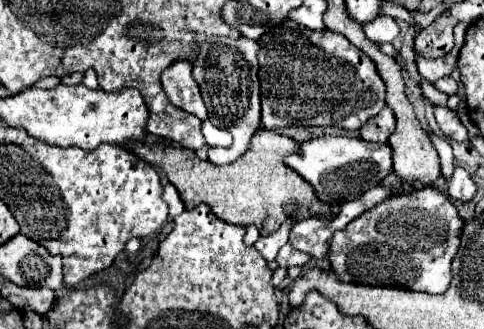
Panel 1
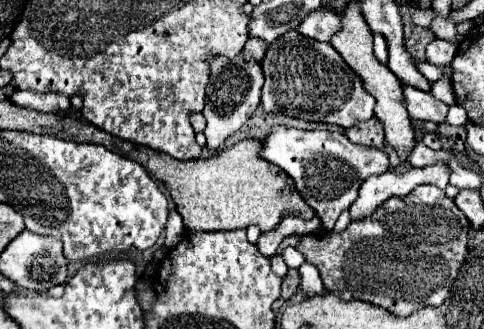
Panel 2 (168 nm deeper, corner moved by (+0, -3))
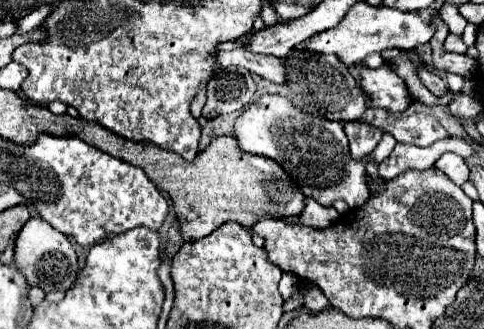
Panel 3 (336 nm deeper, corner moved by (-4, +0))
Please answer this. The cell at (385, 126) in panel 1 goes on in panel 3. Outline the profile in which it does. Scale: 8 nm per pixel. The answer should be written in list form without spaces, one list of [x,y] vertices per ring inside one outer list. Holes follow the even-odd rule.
[[[346,123],[344,131],[348,137],[350,153],[352,153],[352,157],[356,157],[356,161],[362,161],[366,157],[366,153],[372,153],[382,137],[380,129],[366,125],[366,123]]]

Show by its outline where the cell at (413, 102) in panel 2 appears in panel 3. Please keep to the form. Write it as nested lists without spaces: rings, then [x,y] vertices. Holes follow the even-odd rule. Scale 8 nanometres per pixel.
[[[358,63],[356,69],[360,73],[360,89],[367,97],[367,106],[383,108],[390,113],[404,113],[410,107],[412,97],[406,83],[388,65],[368,69]]]

